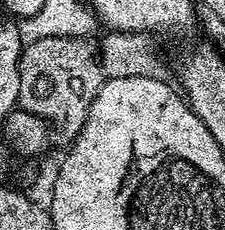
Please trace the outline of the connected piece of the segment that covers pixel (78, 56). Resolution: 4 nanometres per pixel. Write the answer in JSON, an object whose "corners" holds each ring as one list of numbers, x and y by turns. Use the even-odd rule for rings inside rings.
{"corners":[[73,36,44,37,26,44,19,58,21,89,18,106,49,121,50,126,54,130,56,127,67,141,74,140,85,125,93,97,97,97,105,81,96,48,91,42,90,38]]}

